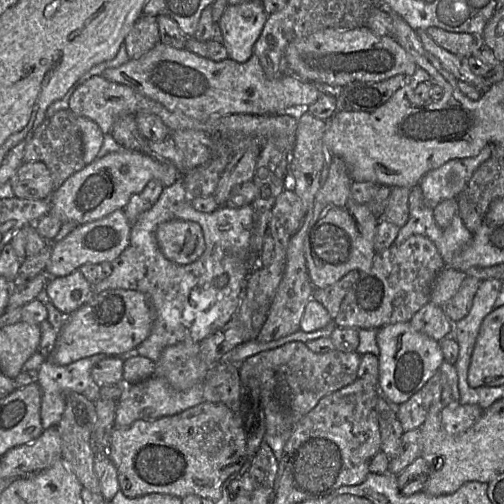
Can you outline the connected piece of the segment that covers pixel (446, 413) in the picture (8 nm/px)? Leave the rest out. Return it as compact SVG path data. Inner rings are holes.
M472 404L444 406L441 411L442 427L449 435L462 434L480 419L483 412L478 405Z

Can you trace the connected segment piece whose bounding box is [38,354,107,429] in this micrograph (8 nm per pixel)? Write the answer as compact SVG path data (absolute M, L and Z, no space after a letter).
M97 354L72 362L68 365L58 365L46 359L38 368L38 383L41 388L41 423L44 429L58 426L66 406L67 393L76 392L86 396L91 401L97 400L100 387L94 382L91 370L94 364L106 358L105 354Z

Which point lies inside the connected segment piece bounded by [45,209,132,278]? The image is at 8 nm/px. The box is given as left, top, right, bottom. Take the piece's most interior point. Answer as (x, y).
(102, 240)

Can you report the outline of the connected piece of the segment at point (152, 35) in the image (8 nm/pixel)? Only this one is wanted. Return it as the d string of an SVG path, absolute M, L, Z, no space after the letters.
M142 15L125 38L124 45L130 59L138 59L160 42L156 17Z

